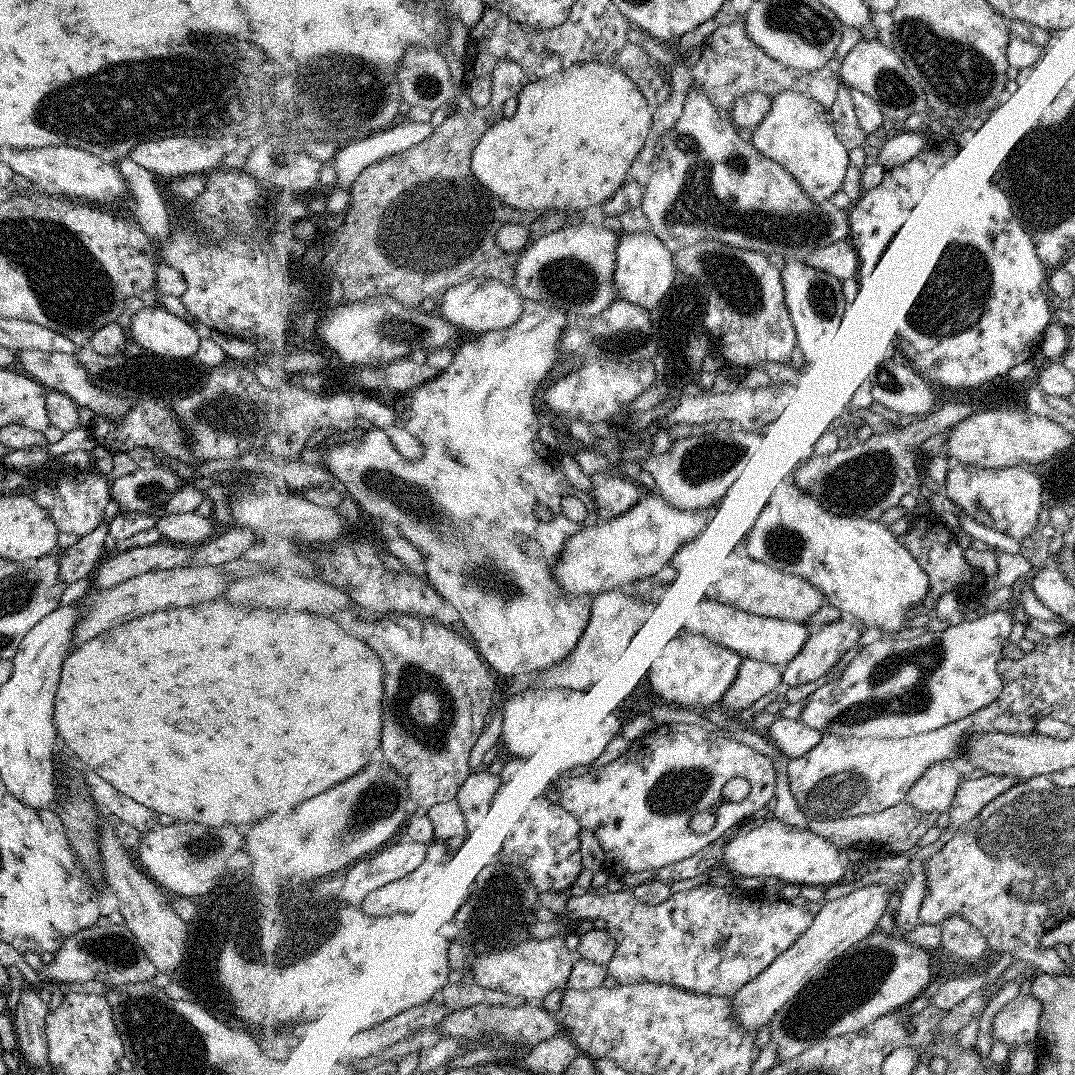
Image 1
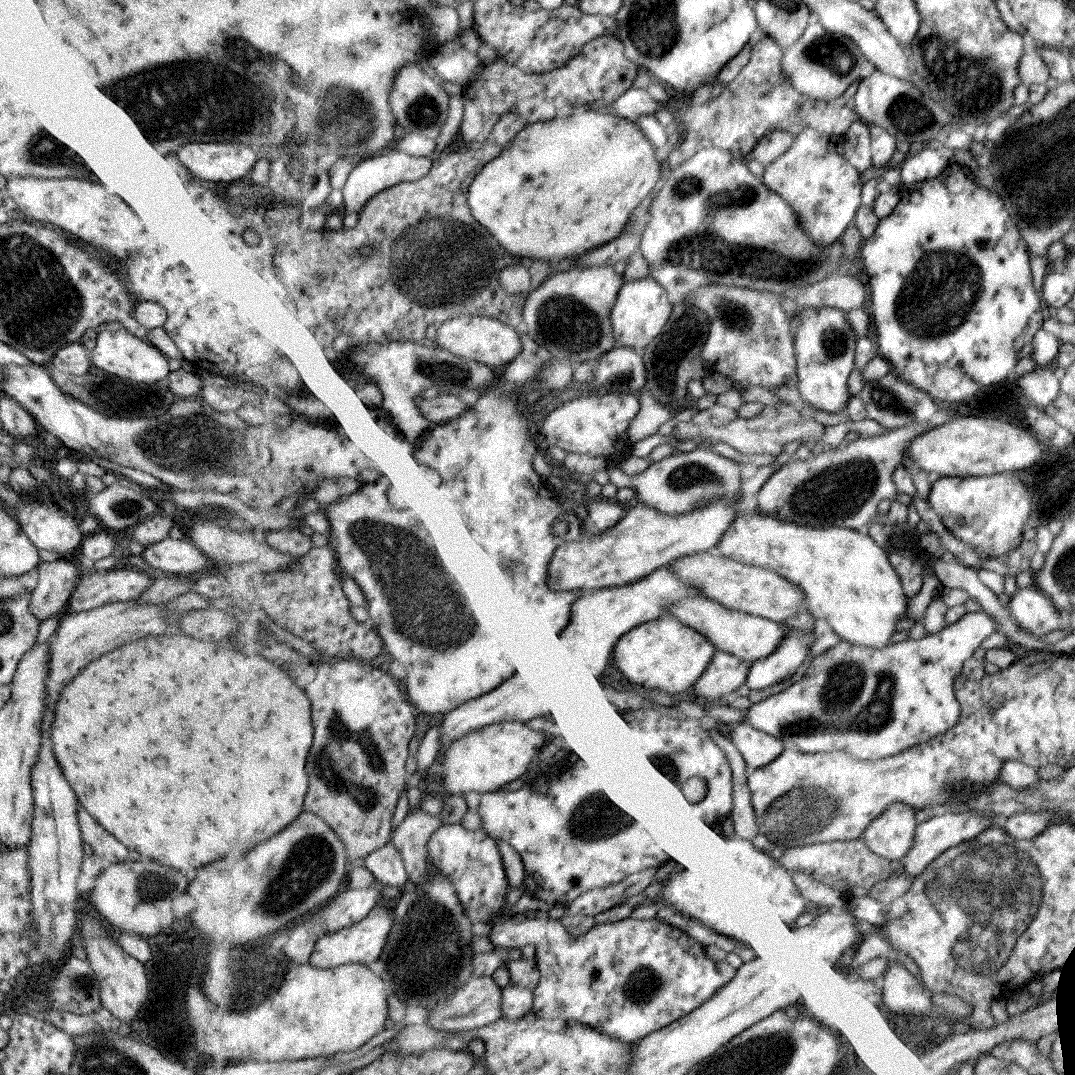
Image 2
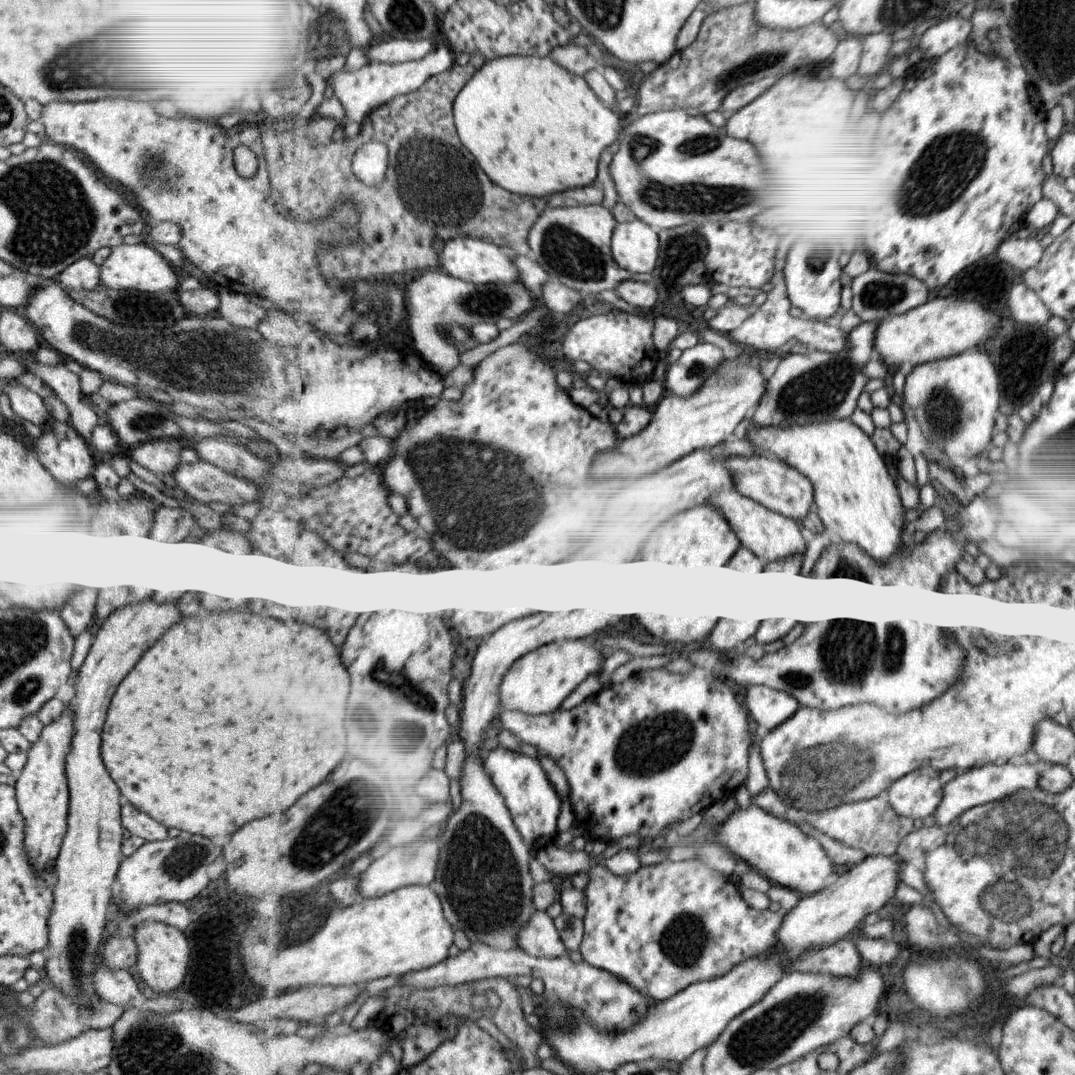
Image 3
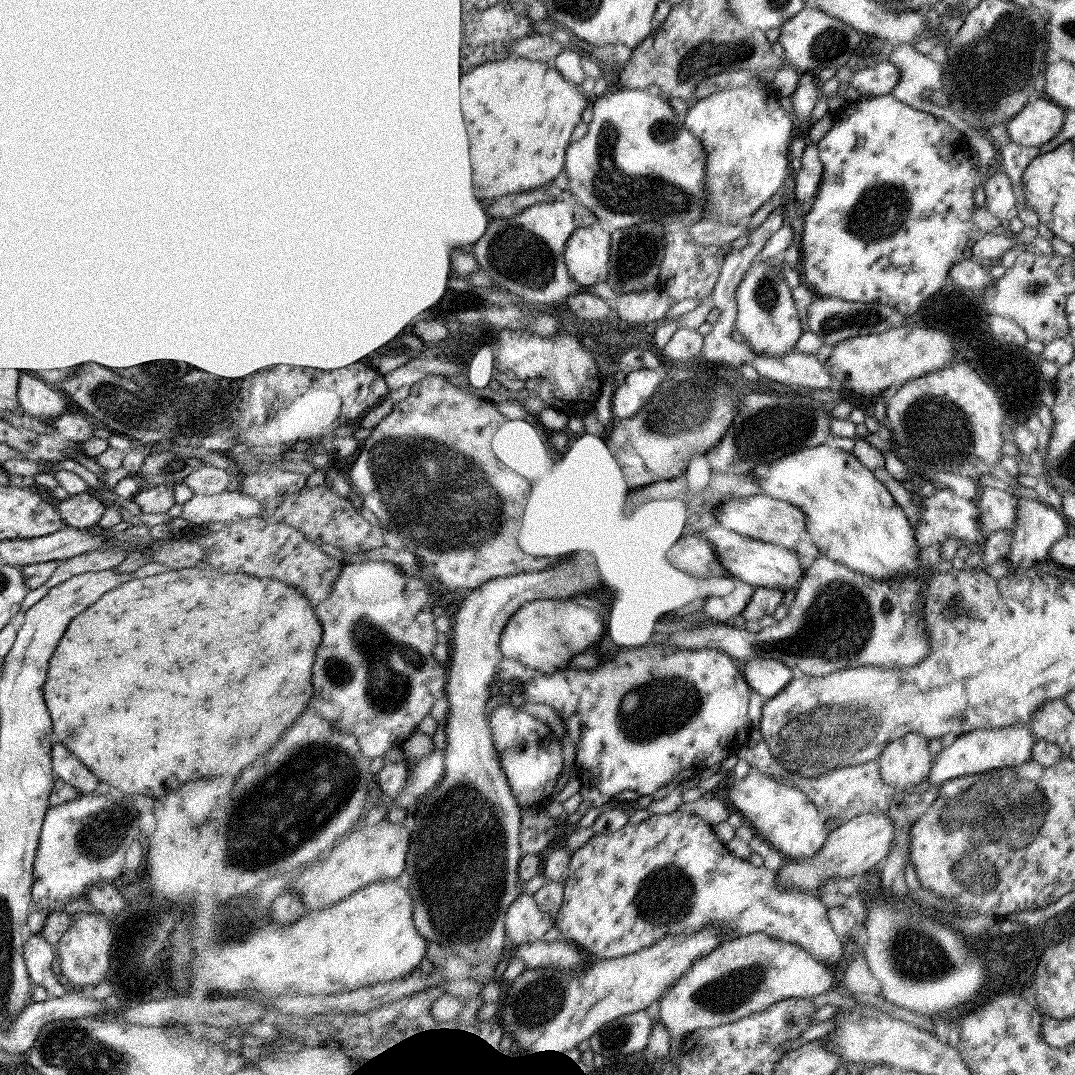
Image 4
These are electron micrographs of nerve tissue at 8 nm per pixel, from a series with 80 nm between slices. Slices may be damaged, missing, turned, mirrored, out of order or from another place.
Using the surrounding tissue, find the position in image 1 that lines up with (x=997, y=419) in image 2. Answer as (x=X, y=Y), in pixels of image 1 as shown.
(x=1009, y=411)

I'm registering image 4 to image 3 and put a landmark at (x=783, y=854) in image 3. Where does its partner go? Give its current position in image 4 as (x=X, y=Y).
(x=769, y=812)

